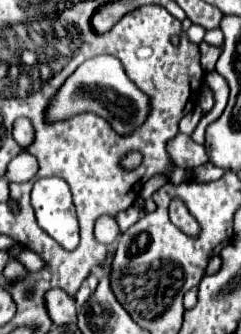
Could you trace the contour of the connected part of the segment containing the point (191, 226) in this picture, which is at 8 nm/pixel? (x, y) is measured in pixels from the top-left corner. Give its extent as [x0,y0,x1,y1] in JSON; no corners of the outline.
[177,203,199,235]

